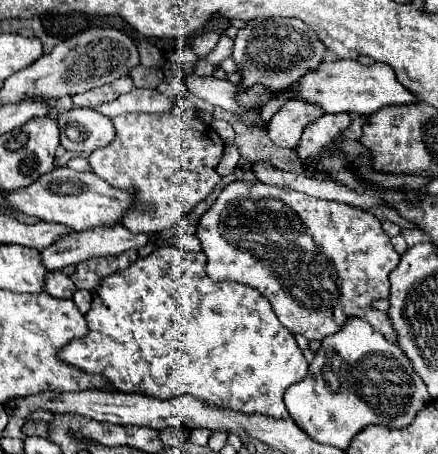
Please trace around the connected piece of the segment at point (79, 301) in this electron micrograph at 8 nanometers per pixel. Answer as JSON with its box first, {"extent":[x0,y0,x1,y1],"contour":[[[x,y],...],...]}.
{"extent":[74,290,92,314],"contour":[[[76,290],[74,292],[74,304],[78,306],[78,310],[82,314],[86,314],[90,310],[90,302],[92,302],[92,294],[88,290]]]}

